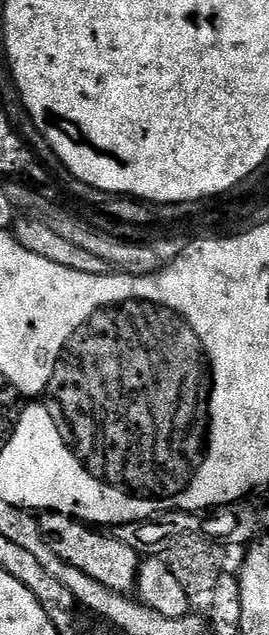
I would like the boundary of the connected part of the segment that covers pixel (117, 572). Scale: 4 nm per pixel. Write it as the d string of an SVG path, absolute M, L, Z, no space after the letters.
M41 512L37 516L37 525L41 531L43 542L63 558L75 570L83 570L87 578L95 578L95 582L103 582L107 590L129 594L137 587L137 572L141 569L142 557L131 546L123 546L112 534L94 530L90 525L65 516L62 512Z

